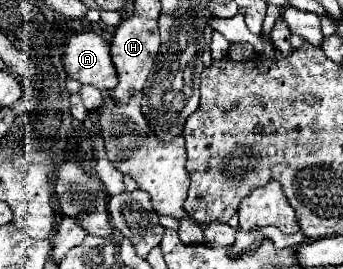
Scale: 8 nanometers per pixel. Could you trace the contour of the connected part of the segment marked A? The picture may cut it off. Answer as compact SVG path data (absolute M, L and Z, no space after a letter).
M93 32L73 34L67 40L63 66L67 76L81 84L91 84L99 90L111 90L117 86L117 70L109 44Z

